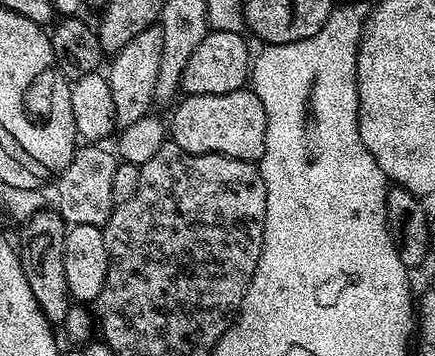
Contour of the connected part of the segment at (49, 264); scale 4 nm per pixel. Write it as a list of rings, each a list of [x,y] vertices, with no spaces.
[[[46,208],[37,211],[33,217],[24,221],[18,228],[20,228],[18,245],[21,247],[23,271],[25,280],[29,280],[29,289],[33,292],[33,300],[37,300],[37,304],[48,322],[62,324],[73,305],[73,299],[67,293],[65,264],[63,263],[65,236],[69,227],[58,212]]]

